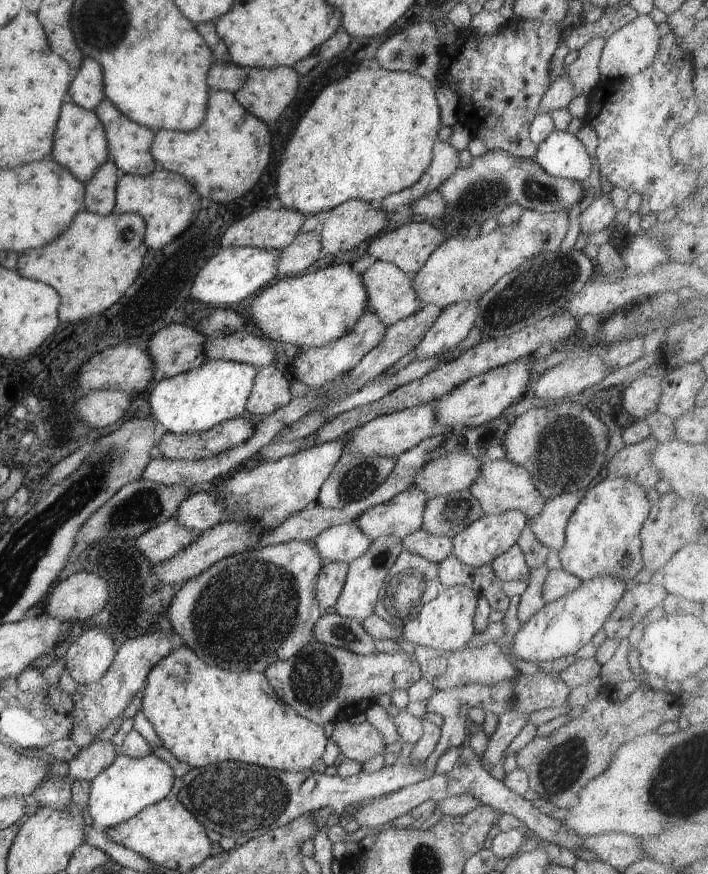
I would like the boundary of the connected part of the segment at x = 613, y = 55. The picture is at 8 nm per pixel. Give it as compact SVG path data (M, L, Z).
M639 15L636 20L625 24L613 32L606 40L601 52L599 73L602 80L616 80L626 78L644 70L654 59L659 51L658 24L650 15Z

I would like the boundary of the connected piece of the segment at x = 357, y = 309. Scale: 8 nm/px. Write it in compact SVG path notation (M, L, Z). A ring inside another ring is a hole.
M352 264L330 265L325 269L304 274L304 276L277 278L273 285L268 285L261 294L250 302L248 317L254 324L252 331L262 334L270 340L290 342L299 349L321 347L328 342L344 336L363 315L367 308L367 290L363 285L361 274L351 270Z

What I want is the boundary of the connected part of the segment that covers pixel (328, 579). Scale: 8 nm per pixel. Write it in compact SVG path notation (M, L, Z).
M329 562L321 569L315 584L315 601L323 611L335 606L349 569L348 563Z

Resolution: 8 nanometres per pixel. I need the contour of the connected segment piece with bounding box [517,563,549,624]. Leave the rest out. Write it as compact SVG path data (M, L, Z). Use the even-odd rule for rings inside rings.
M546 563L537 566L530 572L528 587L519 596L517 604L517 617L521 624L524 624L531 616L534 616L547 603L542 598L542 589L548 573L549 570Z

